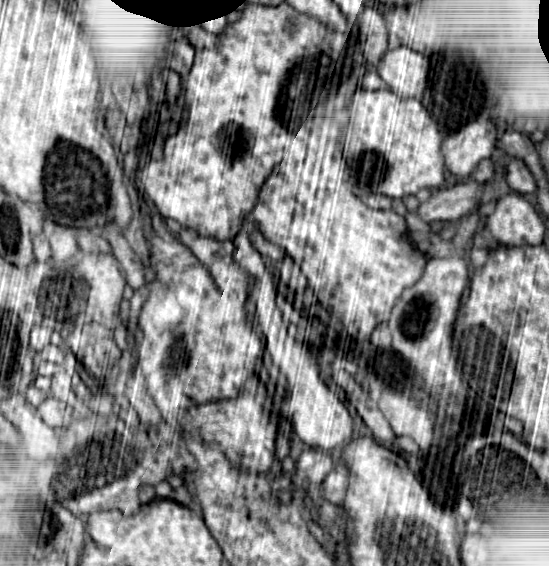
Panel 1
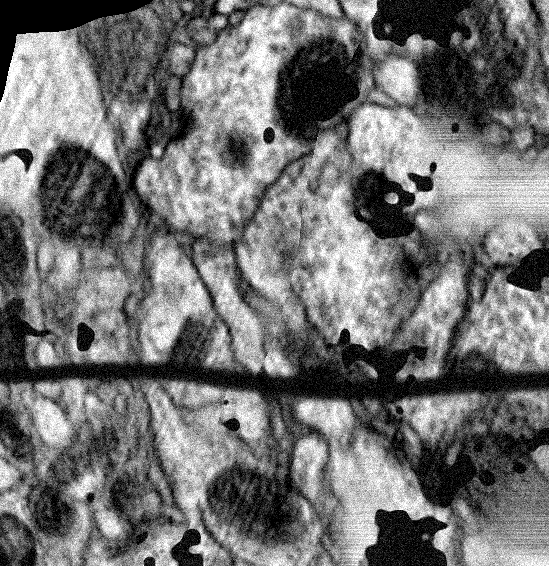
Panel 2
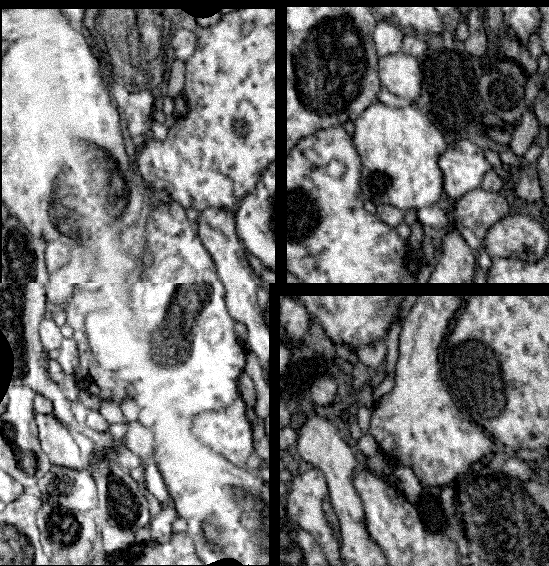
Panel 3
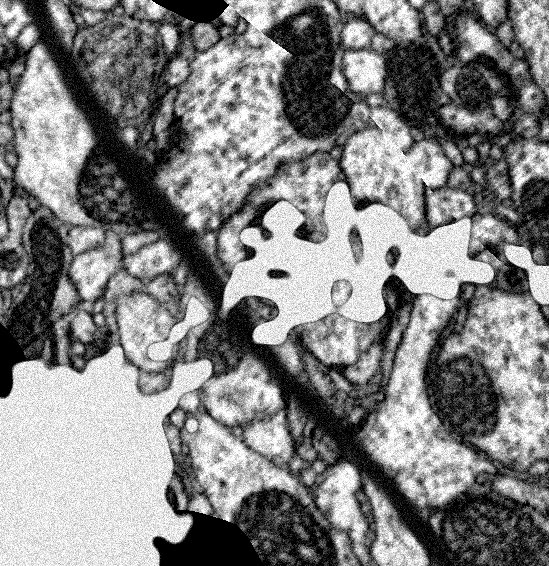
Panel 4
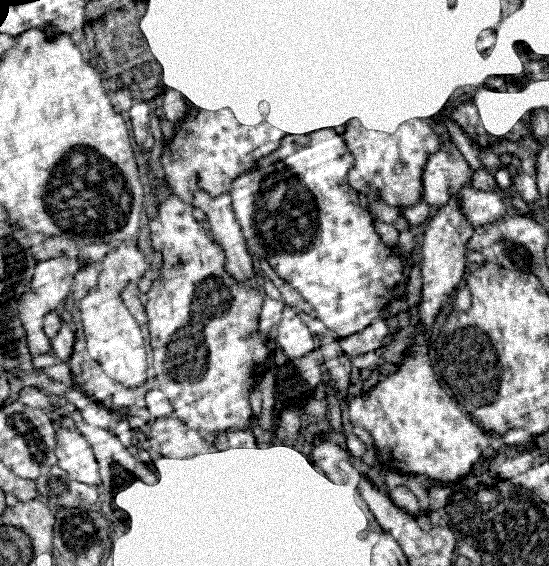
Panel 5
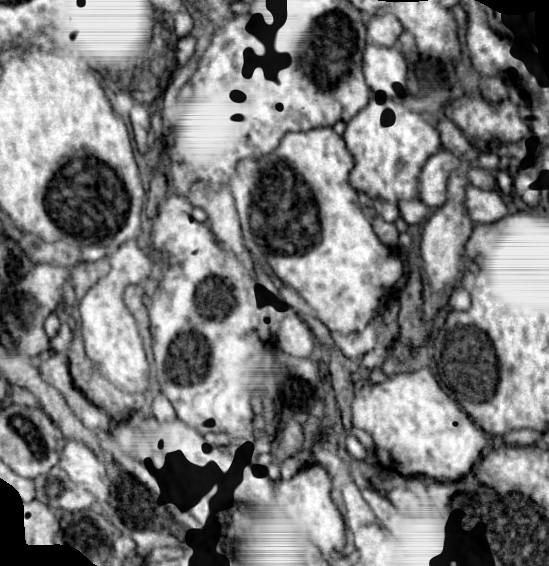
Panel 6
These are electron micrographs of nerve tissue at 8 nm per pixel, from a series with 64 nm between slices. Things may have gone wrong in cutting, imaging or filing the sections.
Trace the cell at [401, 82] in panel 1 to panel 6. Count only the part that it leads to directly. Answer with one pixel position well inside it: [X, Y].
[385, 69]

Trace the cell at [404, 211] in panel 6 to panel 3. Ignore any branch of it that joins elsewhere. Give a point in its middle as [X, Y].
[432, 216]

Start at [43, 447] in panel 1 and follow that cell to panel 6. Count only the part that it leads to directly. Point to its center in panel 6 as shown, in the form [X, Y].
[88, 472]

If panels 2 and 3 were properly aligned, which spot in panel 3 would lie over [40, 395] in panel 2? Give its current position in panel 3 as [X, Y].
[41, 411]

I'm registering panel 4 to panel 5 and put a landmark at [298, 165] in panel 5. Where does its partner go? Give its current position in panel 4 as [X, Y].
[290, 192]

